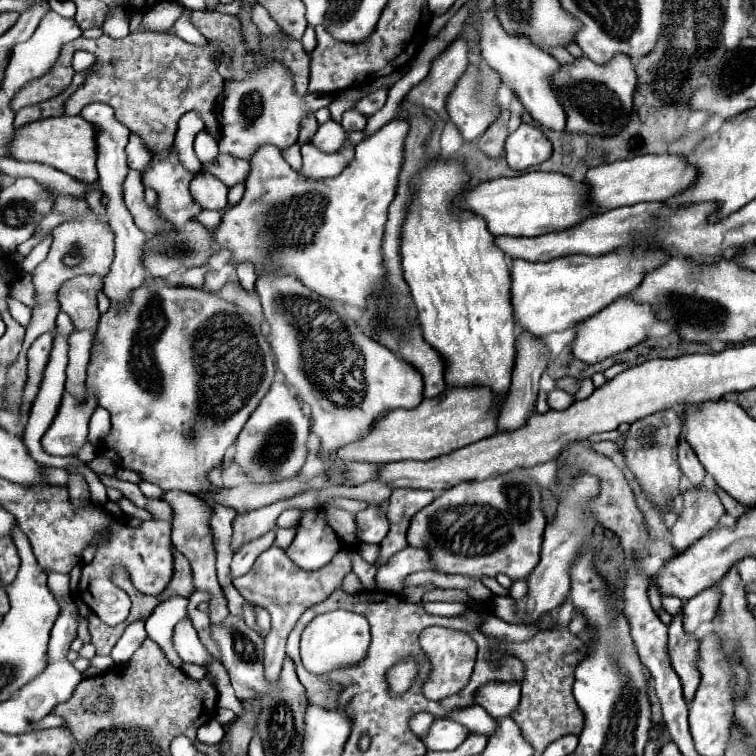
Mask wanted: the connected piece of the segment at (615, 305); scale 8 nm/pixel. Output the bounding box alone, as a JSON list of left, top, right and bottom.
[570,296,656,364]

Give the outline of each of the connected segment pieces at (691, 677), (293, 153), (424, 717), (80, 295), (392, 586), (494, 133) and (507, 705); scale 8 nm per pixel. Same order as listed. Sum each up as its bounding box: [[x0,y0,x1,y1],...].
[[668,614,700,704],[282,144,302,170],[410,712,434,738],[58,276,104,330],[376,548,430,592],[478,106,510,158],[476,682,520,718]]

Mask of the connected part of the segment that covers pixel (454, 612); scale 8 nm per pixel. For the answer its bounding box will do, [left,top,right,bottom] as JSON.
[424,602,468,616]

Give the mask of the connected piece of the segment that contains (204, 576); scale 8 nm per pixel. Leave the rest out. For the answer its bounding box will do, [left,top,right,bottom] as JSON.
[162,490,228,626]

